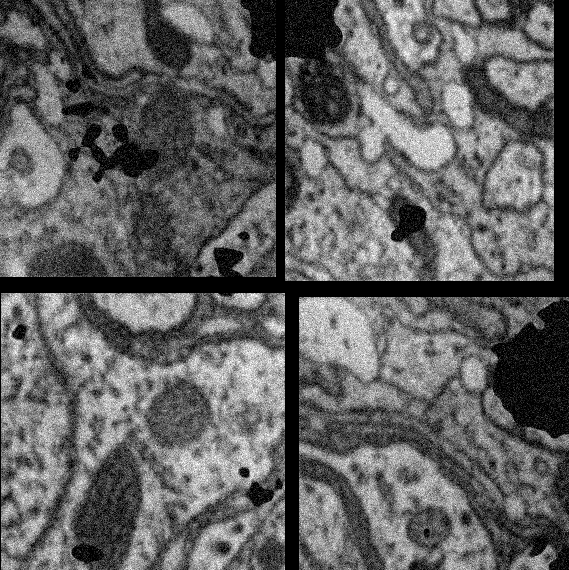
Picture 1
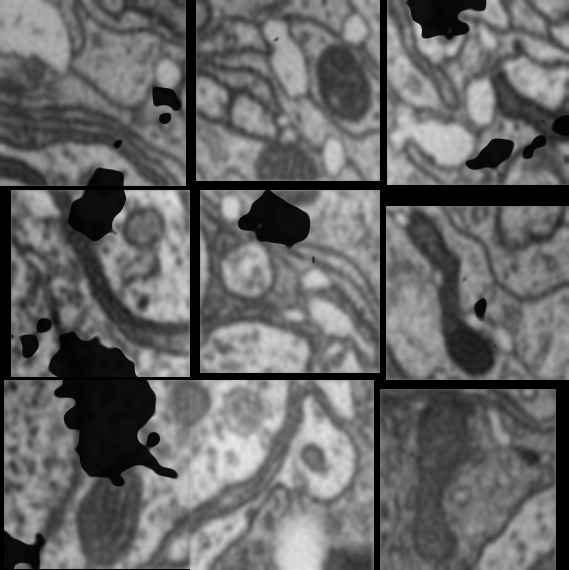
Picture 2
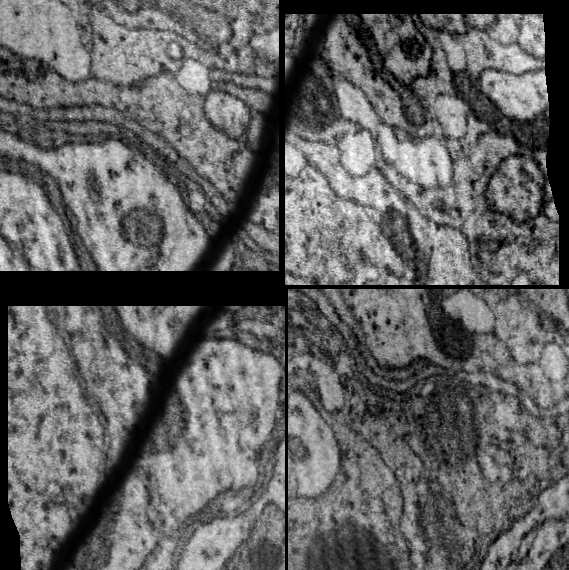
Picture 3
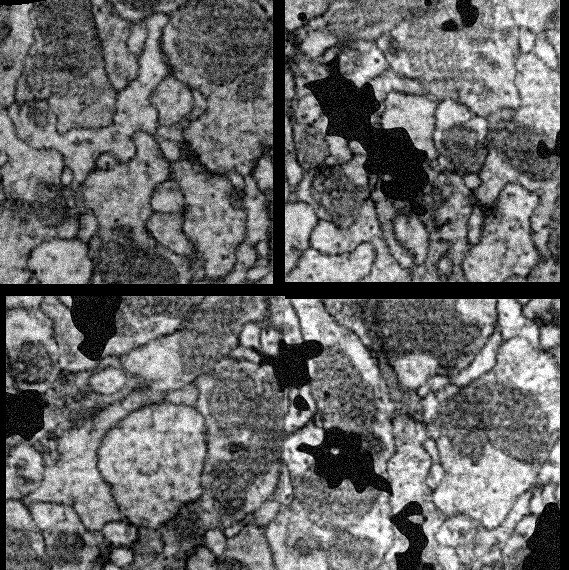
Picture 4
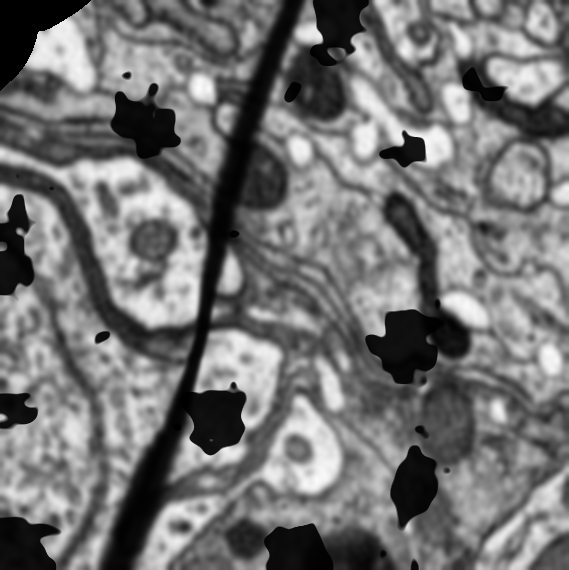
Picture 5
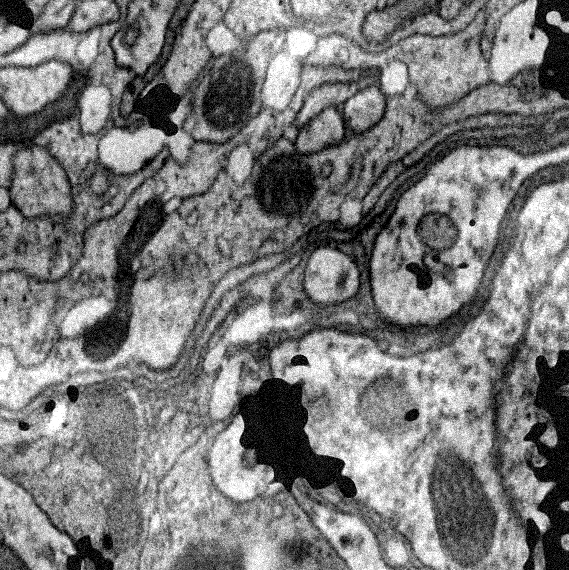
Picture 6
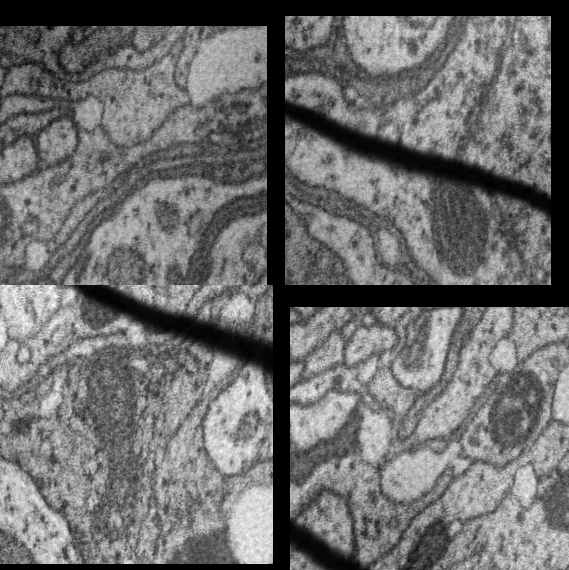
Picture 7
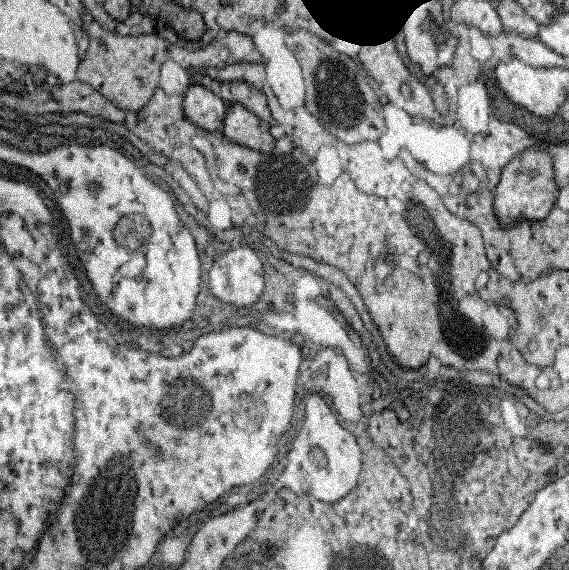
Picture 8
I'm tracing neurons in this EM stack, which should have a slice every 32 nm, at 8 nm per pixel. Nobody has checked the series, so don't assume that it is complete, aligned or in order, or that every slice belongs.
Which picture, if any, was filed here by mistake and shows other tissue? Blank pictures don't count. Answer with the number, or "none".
4

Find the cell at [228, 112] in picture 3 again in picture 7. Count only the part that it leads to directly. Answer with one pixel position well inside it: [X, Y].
[57, 142]

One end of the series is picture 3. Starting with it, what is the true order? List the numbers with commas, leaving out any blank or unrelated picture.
3, 5, 1, 6, 8, 2, 7

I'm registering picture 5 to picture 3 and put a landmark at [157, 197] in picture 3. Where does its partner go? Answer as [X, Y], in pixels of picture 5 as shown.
[170, 212]

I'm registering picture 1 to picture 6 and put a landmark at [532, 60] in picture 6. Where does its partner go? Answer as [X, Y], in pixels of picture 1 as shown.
[335, 356]

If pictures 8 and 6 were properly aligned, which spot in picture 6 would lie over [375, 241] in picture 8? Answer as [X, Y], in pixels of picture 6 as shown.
[193, 241]

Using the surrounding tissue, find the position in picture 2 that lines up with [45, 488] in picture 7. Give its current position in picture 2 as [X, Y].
[503, 516]

